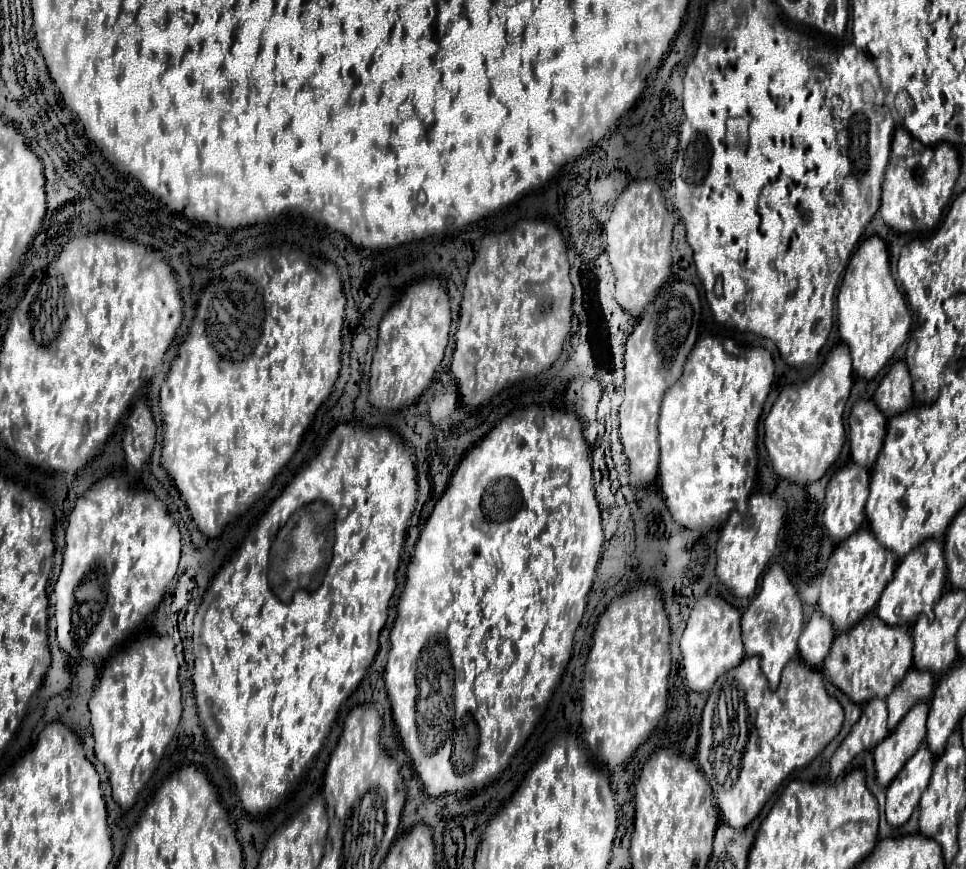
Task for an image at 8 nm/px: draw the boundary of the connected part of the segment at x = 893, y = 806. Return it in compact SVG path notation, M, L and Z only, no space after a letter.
M923 743L913 755L913 759L909 759L909 763L905 763L901 773L893 779L893 783L889 783L885 809L889 825L899 827L911 817L913 809L919 805L921 793L929 785L929 775L935 763L933 759L933 753Z

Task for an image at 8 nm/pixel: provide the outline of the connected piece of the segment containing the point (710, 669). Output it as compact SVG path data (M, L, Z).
M703 595L691 609L685 631L681 635L681 655L687 685L693 691L709 691L719 675L737 667L745 657L741 613L737 611L737 607L727 603L721 595Z

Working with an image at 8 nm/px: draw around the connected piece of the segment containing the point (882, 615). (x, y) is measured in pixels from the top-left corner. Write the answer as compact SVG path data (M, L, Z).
M927 539L921 547L913 549L905 559L899 561L893 581L883 589L877 603L877 617L889 625L913 625L921 611L933 611L933 603L941 597L945 589L947 563L943 557L943 543L937 539Z

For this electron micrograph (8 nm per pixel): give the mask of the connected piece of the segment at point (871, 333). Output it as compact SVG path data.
M879 235L865 239L845 269L837 295L837 323L843 343L851 349L853 369L865 379L873 379L887 365L893 353L909 339L913 315L891 275L887 245Z

